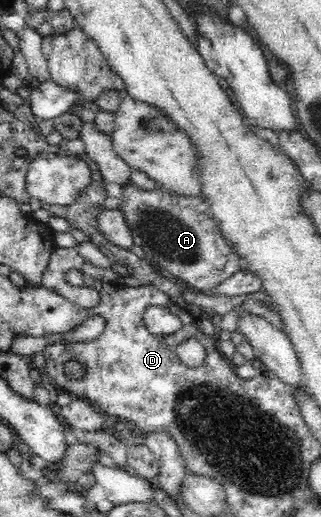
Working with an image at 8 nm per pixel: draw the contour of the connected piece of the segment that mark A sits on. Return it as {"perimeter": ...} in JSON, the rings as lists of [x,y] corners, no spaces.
{"perimeter":[[[132,181],[121,184],[120,199],[122,205],[118,210],[124,214],[133,242],[142,247],[147,262],[160,271],[166,268],[166,272],[170,270],[196,290],[210,294],[212,288],[240,270],[238,256],[226,245],[216,223],[210,219],[206,200],[195,195],[176,197],[160,189],[143,190]]]}

